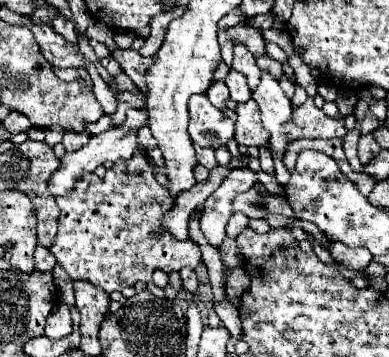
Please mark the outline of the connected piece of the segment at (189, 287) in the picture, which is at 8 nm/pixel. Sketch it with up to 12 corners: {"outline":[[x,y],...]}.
{"outline":[[182,269],[182,287],[194,293],[198,287],[194,269]]}

